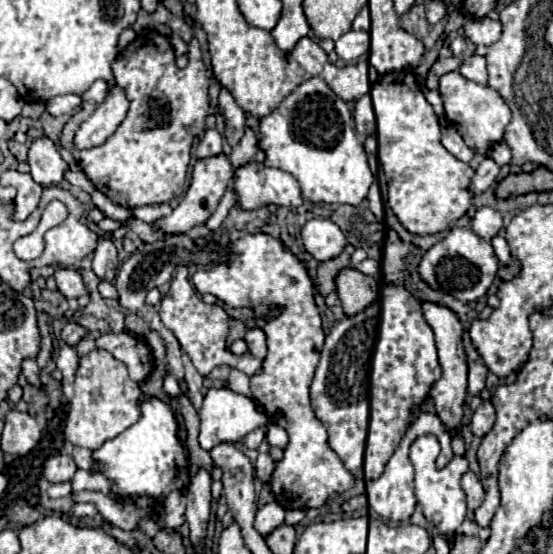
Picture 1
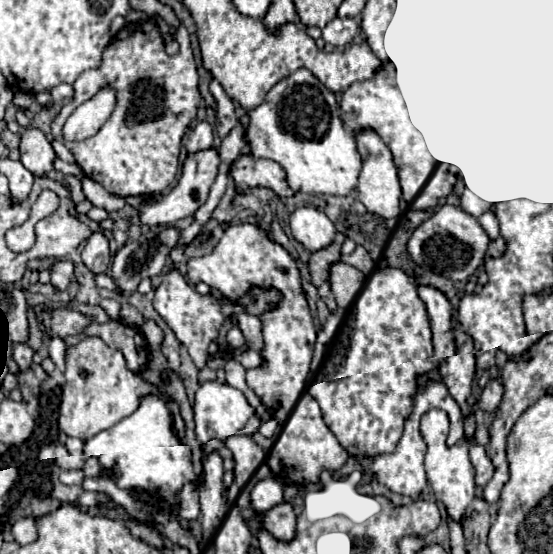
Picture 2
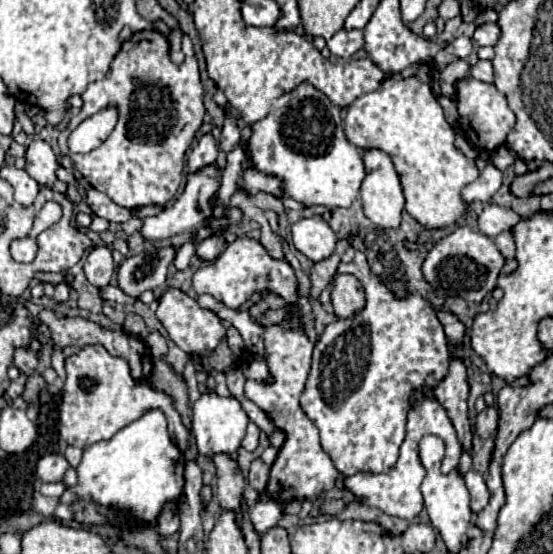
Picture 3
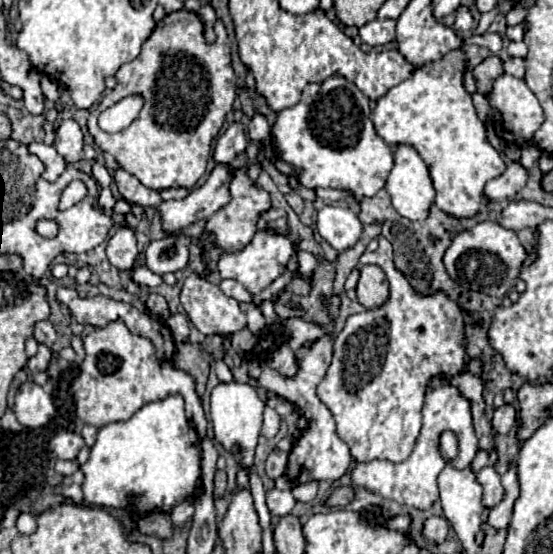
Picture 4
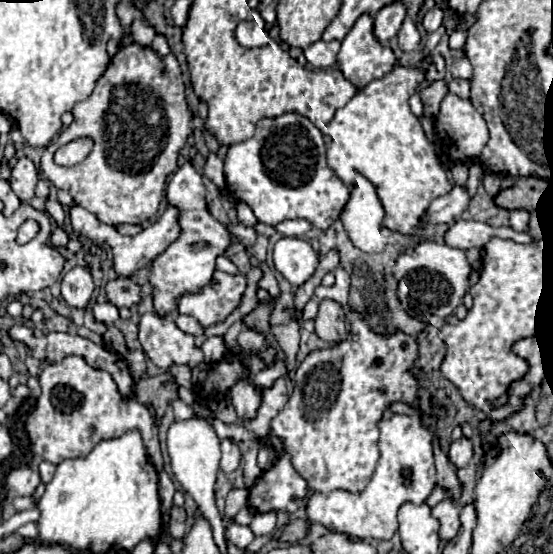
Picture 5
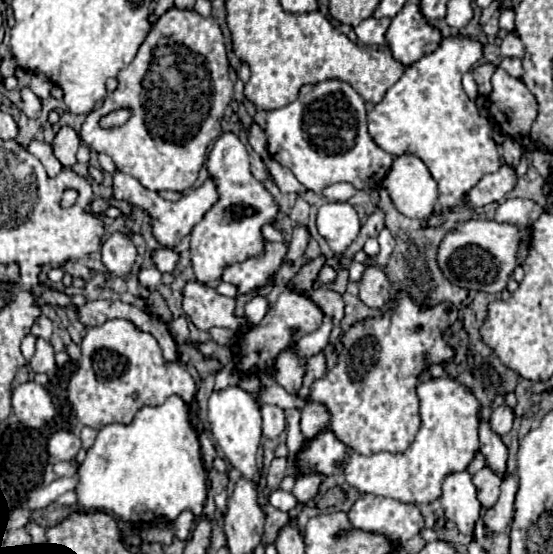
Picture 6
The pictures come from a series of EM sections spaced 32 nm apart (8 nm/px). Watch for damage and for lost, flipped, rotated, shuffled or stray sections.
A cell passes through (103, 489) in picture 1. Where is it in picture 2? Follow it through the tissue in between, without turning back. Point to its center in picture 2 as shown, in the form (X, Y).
(91, 469)

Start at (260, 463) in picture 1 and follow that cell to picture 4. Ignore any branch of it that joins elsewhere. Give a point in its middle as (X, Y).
(276, 463)

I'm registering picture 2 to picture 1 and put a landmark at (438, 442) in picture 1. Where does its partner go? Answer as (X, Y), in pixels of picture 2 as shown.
(448, 417)

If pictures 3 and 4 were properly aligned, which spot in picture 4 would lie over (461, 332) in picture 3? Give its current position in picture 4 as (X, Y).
(482, 326)

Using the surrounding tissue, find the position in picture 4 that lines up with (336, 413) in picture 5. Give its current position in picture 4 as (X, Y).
(378, 380)

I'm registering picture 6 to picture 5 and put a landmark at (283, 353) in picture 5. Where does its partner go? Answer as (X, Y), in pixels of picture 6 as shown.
(326, 318)

